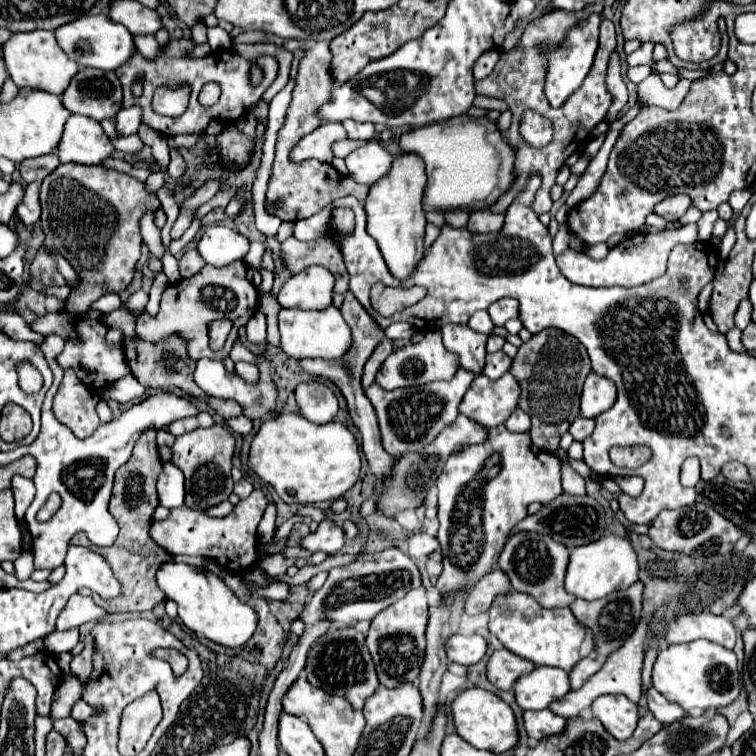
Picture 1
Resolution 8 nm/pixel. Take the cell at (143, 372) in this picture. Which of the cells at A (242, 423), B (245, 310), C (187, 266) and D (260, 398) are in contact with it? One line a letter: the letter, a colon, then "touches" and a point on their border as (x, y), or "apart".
A: touches (234, 416)
B: touches (164, 337)
C: apart
D: touches (213, 396)

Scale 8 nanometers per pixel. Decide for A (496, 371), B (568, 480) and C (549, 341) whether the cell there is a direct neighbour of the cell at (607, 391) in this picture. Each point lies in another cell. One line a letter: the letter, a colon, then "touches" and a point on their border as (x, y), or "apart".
A: apart
B: apart
C: touches (585, 380)

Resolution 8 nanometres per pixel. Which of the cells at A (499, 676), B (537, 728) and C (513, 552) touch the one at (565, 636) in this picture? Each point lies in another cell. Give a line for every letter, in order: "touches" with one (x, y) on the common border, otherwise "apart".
A: touches (517, 655)
B: apart
C: touches (542, 605)

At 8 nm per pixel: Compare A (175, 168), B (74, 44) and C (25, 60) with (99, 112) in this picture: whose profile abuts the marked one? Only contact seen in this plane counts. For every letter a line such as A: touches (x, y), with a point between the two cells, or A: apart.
A: apart
B: touches (96, 68)
C: touches (69, 80)

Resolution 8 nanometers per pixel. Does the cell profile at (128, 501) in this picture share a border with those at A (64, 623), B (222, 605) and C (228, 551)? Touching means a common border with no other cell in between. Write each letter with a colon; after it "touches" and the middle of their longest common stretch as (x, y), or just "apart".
A: touches (101, 606)
B: touches (156, 579)
C: touches (156, 543)

